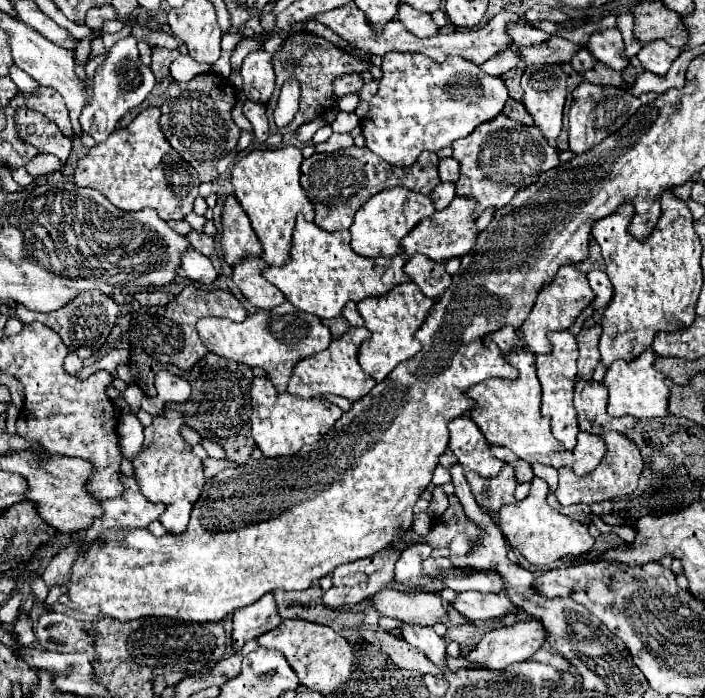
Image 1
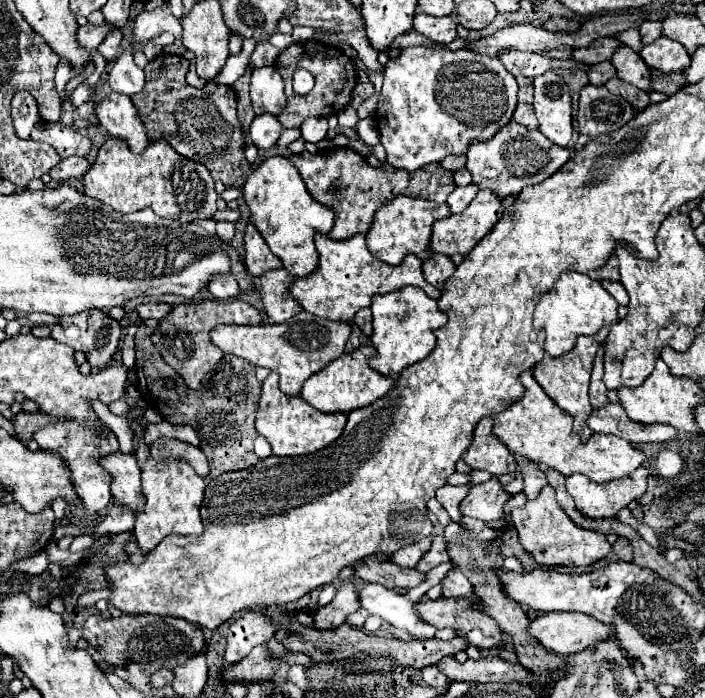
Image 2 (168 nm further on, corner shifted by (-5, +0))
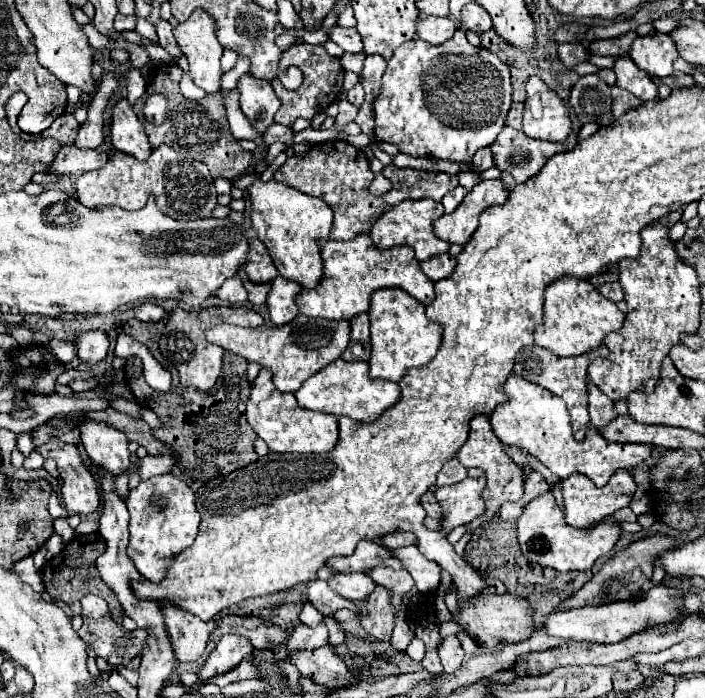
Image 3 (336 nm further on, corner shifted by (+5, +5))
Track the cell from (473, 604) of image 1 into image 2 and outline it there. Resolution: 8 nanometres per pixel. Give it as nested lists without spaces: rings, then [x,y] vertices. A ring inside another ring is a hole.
[[[460,569],[448,571],[448,575],[442,579],[442,597],[468,597],[472,593],[472,585],[468,583],[466,575]]]

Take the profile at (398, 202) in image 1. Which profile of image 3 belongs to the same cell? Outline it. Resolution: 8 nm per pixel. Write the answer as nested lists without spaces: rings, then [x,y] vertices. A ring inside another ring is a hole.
[[[406,200],[396,204],[394,208],[386,210],[370,228],[370,238],[378,250],[390,250],[398,246],[410,246],[416,252],[416,258],[422,262],[430,256],[448,252],[450,244],[438,240],[432,232],[432,222],[444,214],[444,208],[440,202],[434,200]]]

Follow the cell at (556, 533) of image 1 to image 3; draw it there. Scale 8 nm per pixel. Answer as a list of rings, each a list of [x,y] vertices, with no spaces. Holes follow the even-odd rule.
[[[552,490],[530,500],[524,506],[524,512],[520,514],[516,526],[518,526],[518,542],[522,548],[522,554],[534,564],[548,566],[560,572],[592,568],[592,564],[598,558],[602,558],[614,548],[616,540],[622,534],[618,524],[602,524],[596,528],[570,528],[570,524],[566,524],[560,508],[554,502]]]

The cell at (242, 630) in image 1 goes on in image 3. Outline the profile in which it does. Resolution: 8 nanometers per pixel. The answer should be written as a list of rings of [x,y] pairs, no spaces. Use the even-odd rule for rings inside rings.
[[[226,634],[216,644],[212,654],[204,662],[204,666],[198,670],[198,676],[208,680],[218,674],[224,674],[224,672],[236,668],[244,658],[250,658],[252,650],[254,650],[254,646],[248,638],[238,636],[238,634]]]

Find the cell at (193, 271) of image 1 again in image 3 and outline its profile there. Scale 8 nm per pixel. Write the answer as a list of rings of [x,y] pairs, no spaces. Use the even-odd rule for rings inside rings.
[[[232,276],[232,278],[224,280],[224,284],[222,284],[222,288],[218,288],[216,296],[220,300],[230,302],[230,304],[242,304],[242,302],[246,302],[246,290],[244,290],[242,280],[238,276]]]

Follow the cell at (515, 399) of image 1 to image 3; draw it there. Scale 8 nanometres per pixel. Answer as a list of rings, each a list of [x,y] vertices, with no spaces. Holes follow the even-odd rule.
[[[514,374],[508,376],[504,390],[508,394],[508,400],[504,404],[500,404],[490,416],[494,434],[498,436],[500,442],[522,448],[528,454],[532,454],[534,458],[538,458],[558,478],[566,478],[574,472],[580,472],[580,474],[586,474],[596,486],[604,486],[616,470],[620,470],[620,468],[632,470],[642,460],[646,460],[652,452],[652,446],[648,446],[648,444],[608,442],[598,434],[596,428],[590,428],[586,432],[584,442],[576,442],[572,436],[572,428],[570,428],[570,416],[568,416],[568,410],[566,410],[566,404],[562,402],[562,398],[558,398],[552,392],[548,392],[536,384],[530,384],[528,380],[522,380],[520,376],[514,376]]]

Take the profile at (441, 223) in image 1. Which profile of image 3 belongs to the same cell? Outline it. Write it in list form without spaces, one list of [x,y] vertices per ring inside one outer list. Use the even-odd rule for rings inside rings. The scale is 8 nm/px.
[[[482,180],[478,182],[462,200],[462,204],[452,212],[444,214],[434,222],[434,234],[450,244],[464,246],[474,230],[478,228],[478,216],[508,198],[508,190],[502,180]]]

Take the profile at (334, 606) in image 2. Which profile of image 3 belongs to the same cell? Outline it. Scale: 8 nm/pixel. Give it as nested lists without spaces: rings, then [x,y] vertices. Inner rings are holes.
[[[320,622],[314,628],[306,626],[306,624],[298,624],[292,630],[292,636],[288,636],[286,648],[288,650],[298,650],[298,648],[312,650],[312,648],[320,648],[324,644],[328,644],[328,630],[326,630],[324,622]]]

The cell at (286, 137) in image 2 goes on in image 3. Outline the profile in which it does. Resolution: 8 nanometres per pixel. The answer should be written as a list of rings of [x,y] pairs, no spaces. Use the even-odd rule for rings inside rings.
[[[311,127],[304,129],[301,132],[295,133],[293,135],[293,141],[295,144],[310,141],[313,144],[320,144],[327,141],[334,141],[337,139],[337,129],[320,129],[314,130]]]

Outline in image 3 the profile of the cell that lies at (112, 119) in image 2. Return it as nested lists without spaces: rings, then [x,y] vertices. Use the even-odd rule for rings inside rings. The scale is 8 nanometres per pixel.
[[[124,96],[112,104],[110,142],[116,150],[132,154],[138,160],[146,160],[152,150],[142,122],[136,118],[130,102]]]

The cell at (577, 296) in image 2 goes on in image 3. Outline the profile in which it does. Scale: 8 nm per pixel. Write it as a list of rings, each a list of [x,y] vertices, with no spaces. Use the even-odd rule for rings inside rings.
[[[560,276],[544,292],[544,322],[534,330],[534,342],[558,356],[586,354],[598,348],[604,342],[604,336],[608,332],[620,330],[622,322],[624,322],[624,314],[618,310],[618,306],[612,300],[606,300],[588,280],[582,280],[576,276]]]

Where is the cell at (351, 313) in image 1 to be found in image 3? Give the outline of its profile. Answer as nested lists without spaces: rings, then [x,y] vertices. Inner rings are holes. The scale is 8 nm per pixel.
[[[362,312],[362,314],[354,316],[354,320],[350,320],[350,324],[352,324],[352,340],[368,342],[368,338],[370,338],[370,332],[368,332],[368,328],[370,328],[368,314]]]

